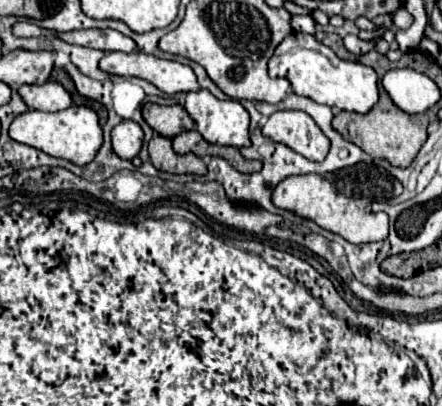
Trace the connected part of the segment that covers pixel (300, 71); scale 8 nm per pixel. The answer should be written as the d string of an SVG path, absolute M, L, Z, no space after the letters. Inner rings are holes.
M290 34L276 46L272 58L268 60L268 76L286 78L298 96L306 96L314 102L326 104L330 108L340 108L348 112L368 112L378 100L378 78L376 72L364 64L340 60L328 46L314 40L308 34Z

